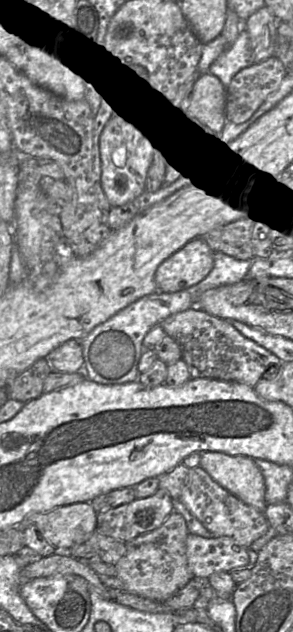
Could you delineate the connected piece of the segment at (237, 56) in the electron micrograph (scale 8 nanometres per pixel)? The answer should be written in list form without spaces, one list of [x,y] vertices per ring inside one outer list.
[[[245,30],[241,31],[235,42],[212,63],[208,73],[217,77],[227,89],[234,75],[251,64],[249,37]]]

